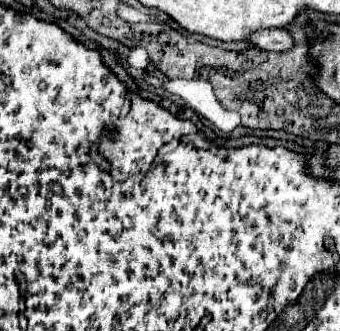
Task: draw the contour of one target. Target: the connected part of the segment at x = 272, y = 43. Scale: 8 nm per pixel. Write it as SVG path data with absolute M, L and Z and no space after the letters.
M260 30L258 34L252 34L248 42L252 42L262 50L274 50L274 52L288 52L294 46L294 38L286 30Z

